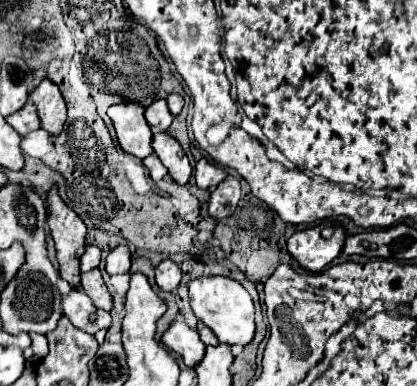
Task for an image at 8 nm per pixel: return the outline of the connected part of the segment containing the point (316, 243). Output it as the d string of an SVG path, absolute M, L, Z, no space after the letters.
M307 228L295 232L287 240L287 252L309 272L321 272L333 258L339 256L345 242L345 230L335 228L331 238L321 236L321 228Z

